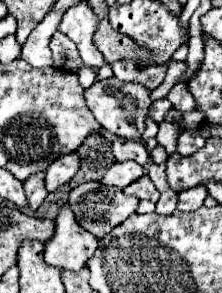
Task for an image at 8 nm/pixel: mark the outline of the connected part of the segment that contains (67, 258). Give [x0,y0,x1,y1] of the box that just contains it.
[45,204,99,272]

